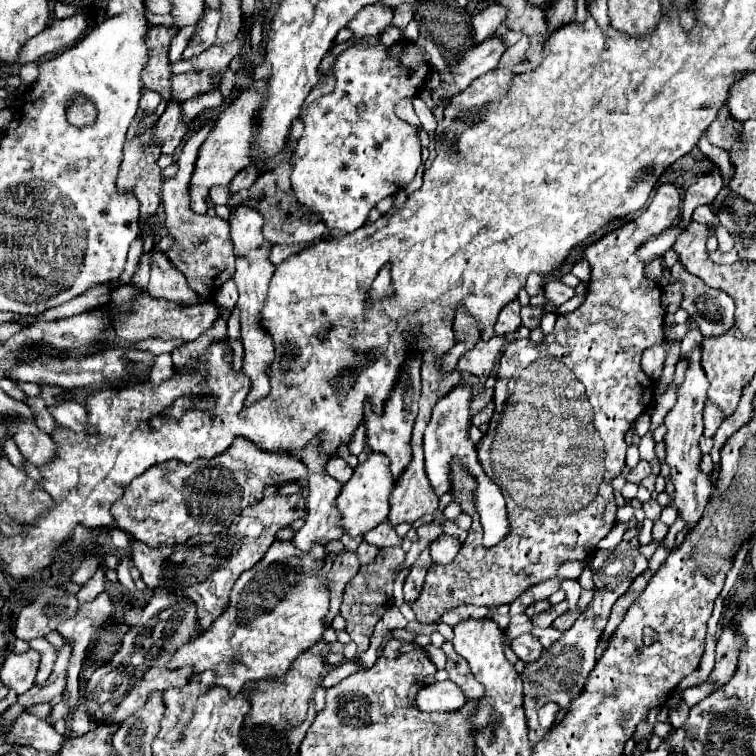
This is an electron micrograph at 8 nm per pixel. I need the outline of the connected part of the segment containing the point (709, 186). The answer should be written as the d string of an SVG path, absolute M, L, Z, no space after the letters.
M712 168L710 174L698 176L698 180L684 192L680 226L684 228L684 224L690 222L694 208L698 208L702 204L712 204L712 200L718 196L720 190L722 190L722 176L720 176L718 168Z

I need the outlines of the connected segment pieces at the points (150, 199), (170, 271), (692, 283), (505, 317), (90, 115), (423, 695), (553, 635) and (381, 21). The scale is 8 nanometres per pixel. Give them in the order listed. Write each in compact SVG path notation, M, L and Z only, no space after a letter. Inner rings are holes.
M144 90L142 98L140 98L140 112L136 114L132 126L128 128L128 142L124 150L124 160L120 166L120 178L116 180L116 186L120 186L120 190L132 190L132 194L136 194L136 200L140 202L140 238L144 242L144 252L150 252L154 246L154 236L152 236L152 226L148 222L150 216L156 214L158 206L160 206L160 186L162 186L162 176L160 176L160 168L156 164L158 156L160 156L160 146L158 144L148 144L148 140L152 138L154 128L146 128L144 132L140 132L140 120L144 114L152 114L156 110L156 106L160 104L160 94L152 92L152 90ZM140 132L140 134L136 134Z
M156 248L152 252L152 260L150 260L150 282L148 282L146 290L154 298L174 300L182 306L198 304L198 296L196 296L196 292L192 292L188 288L186 278Z
M680 262L670 272L682 284L680 308L696 320L704 336L720 336L734 324L734 300L728 294L706 286L700 278L684 270Z
M516 300L516 302L510 302L508 306L504 306L504 310L498 314L498 322L494 324L494 330L498 336L508 336L508 334L514 334L520 326L522 326L520 304Z
M78 100L72 104L70 112L68 112L68 120L74 122L76 126L86 126L86 124L94 124L94 116L96 116L96 110L92 106L92 102L86 102L86 100Z
M450 680L424 686L416 696L416 706L420 712L454 712L460 710L464 704L466 696Z
M535 626L531 630L531 634L539 640L545 649L550 648L550 646L552 646L554 642L557 642L562 636L562 633L552 626L549 626L548 628Z
M370 4L364 10L360 10L346 28L352 30L352 34L358 38L380 36L384 28L390 24L390 20L392 20L392 8L386 8L382 4Z

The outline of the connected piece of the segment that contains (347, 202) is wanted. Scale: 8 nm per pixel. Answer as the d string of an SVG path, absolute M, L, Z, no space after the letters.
M398 42L390 48L376 44L376 46L354 46L342 52L336 58L334 74L336 74L336 88L328 96L314 100L304 122L304 134L298 138L294 148L294 170L290 176L292 190L296 200L308 208L308 212L318 214L320 220L326 224L328 230L342 230L354 232L358 230L368 212L386 196L392 196L398 190L404 190L416 176L420 166L420 140L418 130L410 124L402 122L394 114L394 104L402 98L416 98L418 88L426 80L430 66L422 64L420 50L410 42Z

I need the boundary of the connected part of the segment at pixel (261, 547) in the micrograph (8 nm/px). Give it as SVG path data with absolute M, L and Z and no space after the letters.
M266 486L264 498L246 508L232 526L218 534L200 536L200 540L194 538L194 542L186 544L162 546L158 550L150 550L142 542L132 542L132 562L140 570L144 584L150 590L164 586L174 594L190 598L196 604L196 630L208 630L208 626L226 610L230 590L238 576L264 558L280 528L304 518L306 514L306 498L302 493L278 496L276 490L278 486Z

